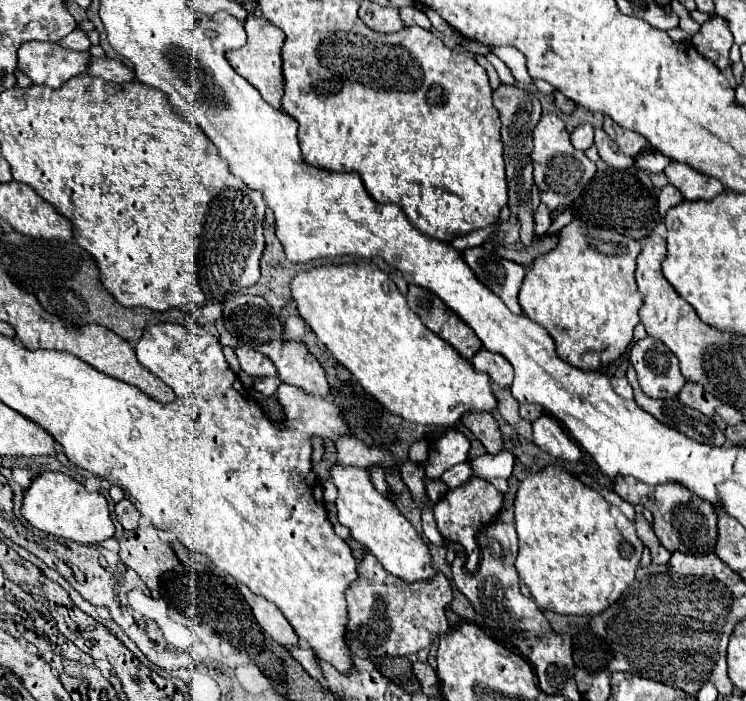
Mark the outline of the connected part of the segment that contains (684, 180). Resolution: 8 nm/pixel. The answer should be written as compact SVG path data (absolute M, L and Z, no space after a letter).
M671 161L665 167L665 175L667 175L669 183L675 185L683 193L683 197L689 201L695 201L695 199L711 201L725 189L717 179L705 177L705 175L697 173L695 169L691 169L689 165L679 163L679 161Z

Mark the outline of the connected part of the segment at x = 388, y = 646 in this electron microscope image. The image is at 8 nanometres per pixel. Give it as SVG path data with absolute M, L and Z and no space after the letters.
M367 553L357 565L357 573L359 577L345 591L349 609L345 641L353 657L367 659L383 655L411 655L421 651L423 647L429 647L437 635L447 633L449 623L445 617L445 607L451 603L453 591L445 575L441 581L439 571L435 571L435 577L431 577L431 581L419 581L415 585L399 581L399 577L391 577L391 573L387 573L379 565L375 555Z

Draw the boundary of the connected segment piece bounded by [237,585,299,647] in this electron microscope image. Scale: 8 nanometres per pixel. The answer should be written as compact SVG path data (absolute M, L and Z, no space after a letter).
M237 585L237 587L239 587L241 593L245 595L245 601L251 605L253 615L255 615L259 627L261 627L267 635L271 635L271 637L273 637L279 645L283 645L283 647L289 647L289 645L299 647L299 639L295 637L295 631L291 629L289 621L283 617L283 613L279 613L279 609L277 609L271 601L263 599L263 597L257 597L257 595L251 593L245 585Z

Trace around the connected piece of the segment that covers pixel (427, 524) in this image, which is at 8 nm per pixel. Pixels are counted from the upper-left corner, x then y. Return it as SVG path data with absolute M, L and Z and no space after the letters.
M423 509L423 511L421 511L421 519L423 519L423 533L425 533L425 537L427 537L433 545L445 545L445 539L441 537L441 533L439 533L439 529L437 529L433 511L431 511L431 509Z

